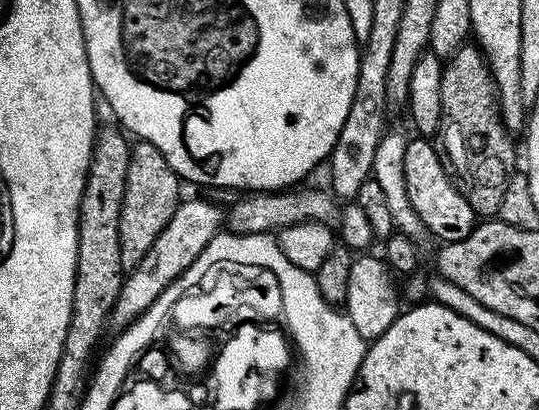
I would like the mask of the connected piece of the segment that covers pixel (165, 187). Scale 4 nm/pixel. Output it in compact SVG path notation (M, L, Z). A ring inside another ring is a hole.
M137 142L132 145L127 166L127 190L123 198L123 210L119 216L119 258L121 267L131 270L143 262L143 256L159 234L171 222L171 214L180 206L183 181L167 162L167 158L153 144Z

